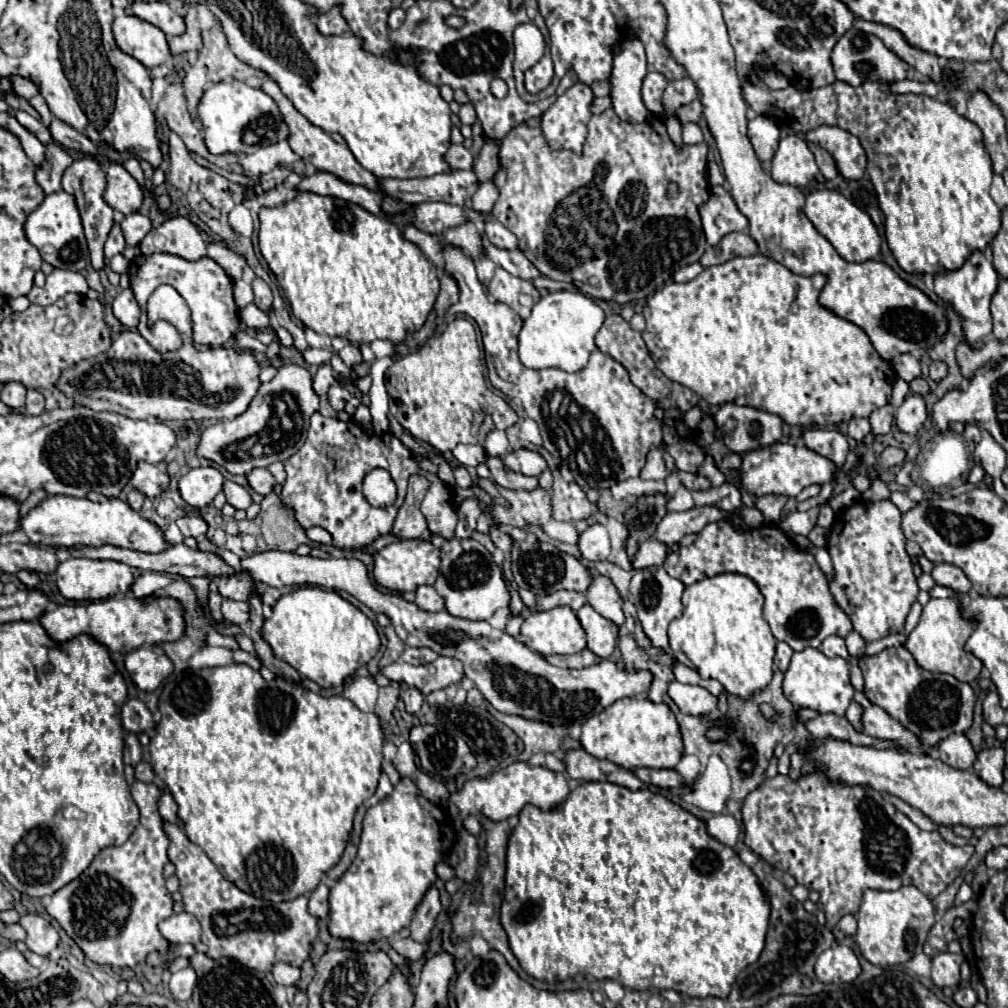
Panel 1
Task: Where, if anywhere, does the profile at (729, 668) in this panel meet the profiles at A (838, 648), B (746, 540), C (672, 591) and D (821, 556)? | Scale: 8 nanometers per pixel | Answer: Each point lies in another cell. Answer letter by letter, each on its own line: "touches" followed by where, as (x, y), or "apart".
A: apart
B: touches (758, 589)
C: touches (675, 619)
D: apart

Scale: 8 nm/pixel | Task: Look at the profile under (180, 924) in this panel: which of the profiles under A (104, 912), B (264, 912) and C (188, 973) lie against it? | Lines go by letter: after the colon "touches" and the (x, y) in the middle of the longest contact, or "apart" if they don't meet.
A: touches (160, 932)
B: touches (197, 920)
C: apart

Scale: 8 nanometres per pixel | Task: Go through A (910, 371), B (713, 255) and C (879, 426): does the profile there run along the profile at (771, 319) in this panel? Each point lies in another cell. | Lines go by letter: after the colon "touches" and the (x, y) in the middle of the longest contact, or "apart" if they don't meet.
A: touches (893, 369)
B: touches (730, 259)
C: touches (876, 409)

